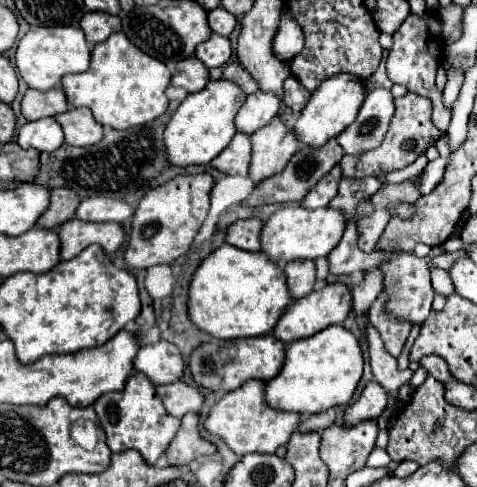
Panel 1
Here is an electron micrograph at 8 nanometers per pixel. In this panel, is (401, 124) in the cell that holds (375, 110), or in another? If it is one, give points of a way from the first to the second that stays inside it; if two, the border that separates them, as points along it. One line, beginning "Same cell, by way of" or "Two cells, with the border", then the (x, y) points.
Two cells, with the border (344, 154), (360, 157), (364, 153), (378, 148), (383, 143), (391, 120), (395, 115), (394, 99)

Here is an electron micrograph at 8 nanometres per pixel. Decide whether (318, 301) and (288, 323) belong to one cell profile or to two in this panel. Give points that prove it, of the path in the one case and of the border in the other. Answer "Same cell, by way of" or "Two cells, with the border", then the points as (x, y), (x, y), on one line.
Same cell, by way of (304, 307)

